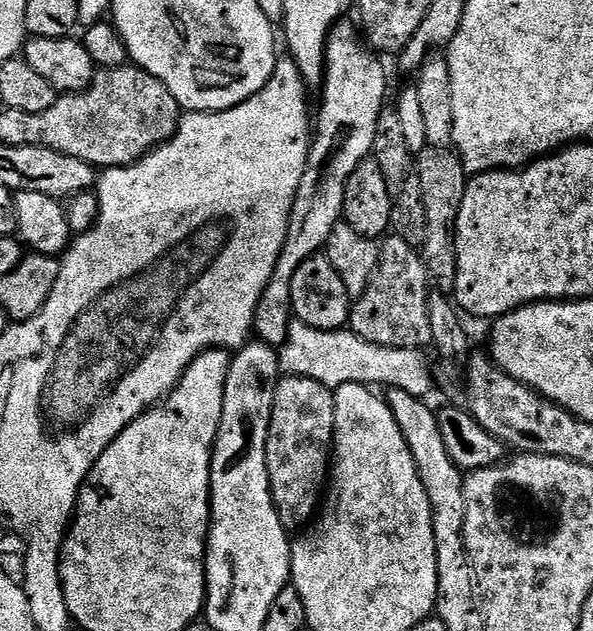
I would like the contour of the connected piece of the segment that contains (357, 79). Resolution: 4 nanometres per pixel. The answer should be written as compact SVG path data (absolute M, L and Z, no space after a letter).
M342 18L333 25L325 43L325 79L319 89L321 109L315 112L315 135L309 146L309 157L303 170L303 178L299 182L299 190L295 194L295 202L291 206L291 218L287 226L287 238L283 242L283 250L279 254L279 262L275 262L275 270L259 298L257 313L253 319L255 336L261 342L283 342L289 333L291 323L291 278L295 278L295 270L307 262L307 258L318 255L325 243L331 238L331 230L342 223L345 211L345 187L355 174L355 170L372 153L375 142L376 126L385 100L385 68L381 65L382 57L369 47L359 31L358 25Z

